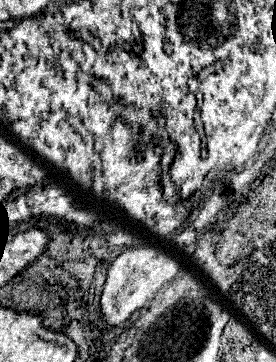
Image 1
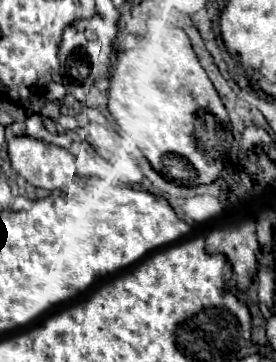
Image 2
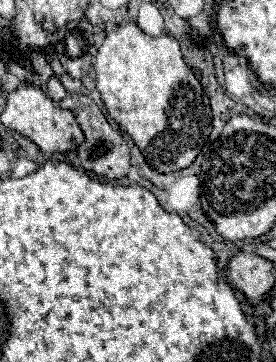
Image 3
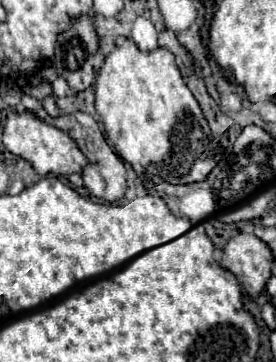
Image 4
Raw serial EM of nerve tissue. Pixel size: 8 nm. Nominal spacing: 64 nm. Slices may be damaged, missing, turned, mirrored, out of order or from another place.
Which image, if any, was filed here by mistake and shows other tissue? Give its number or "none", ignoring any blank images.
1

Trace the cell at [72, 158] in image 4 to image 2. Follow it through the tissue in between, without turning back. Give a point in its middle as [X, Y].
[47, 166]

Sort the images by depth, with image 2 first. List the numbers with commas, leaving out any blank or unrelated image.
2, 4, 3

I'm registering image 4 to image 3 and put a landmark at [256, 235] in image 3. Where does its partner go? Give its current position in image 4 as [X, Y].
[255, 213]

